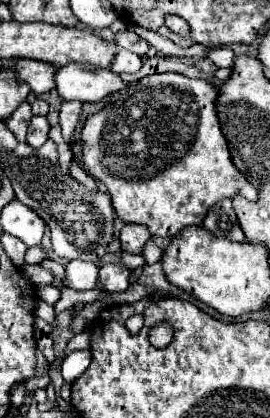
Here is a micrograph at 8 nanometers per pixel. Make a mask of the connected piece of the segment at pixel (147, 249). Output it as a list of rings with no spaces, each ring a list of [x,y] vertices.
[[[151,240],[147,242],[147,246],[143,246],[143,252],[141,252],[141,256],[145,258],[145,264],[155,264],[155,262],[159,262],[159,258],[161,258],[161,248],[157,248]]]

